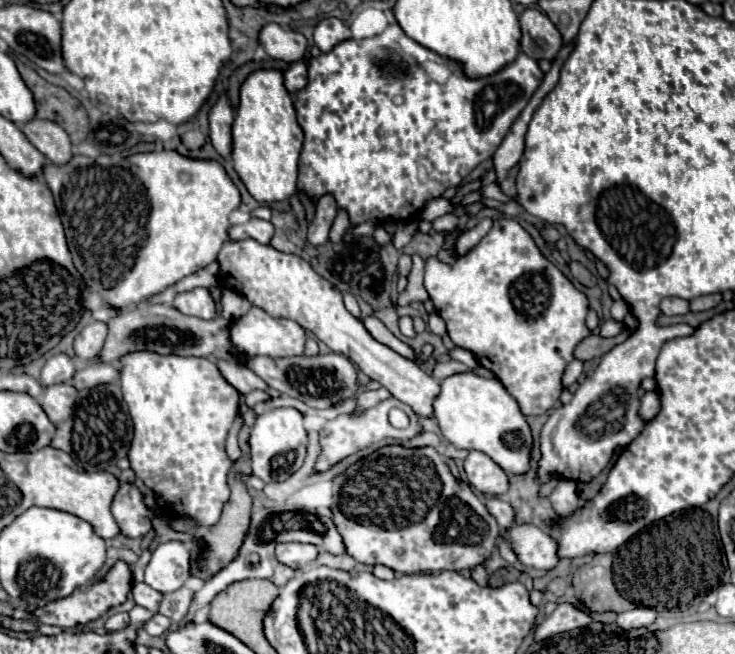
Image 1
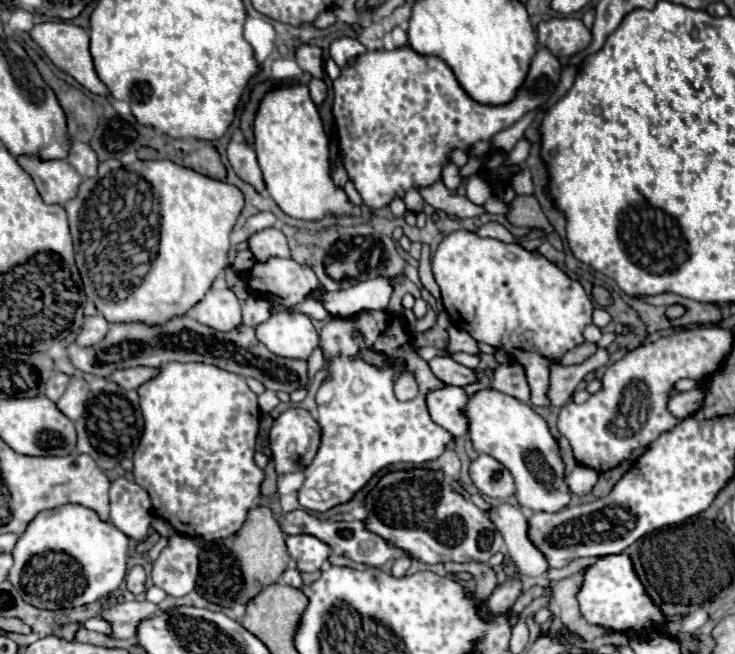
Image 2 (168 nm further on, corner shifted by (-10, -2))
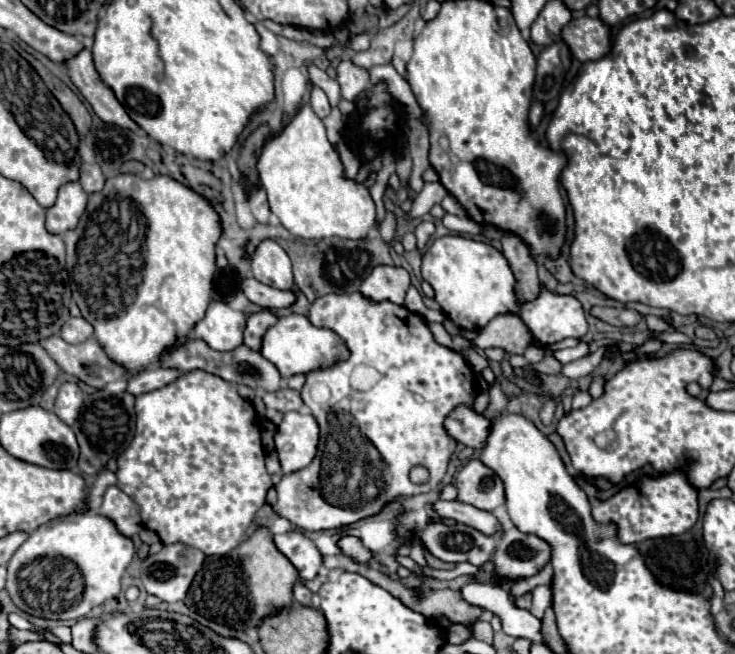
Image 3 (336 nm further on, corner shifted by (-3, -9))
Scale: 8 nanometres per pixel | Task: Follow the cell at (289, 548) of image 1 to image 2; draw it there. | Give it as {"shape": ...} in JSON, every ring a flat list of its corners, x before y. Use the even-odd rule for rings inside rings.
{"shape":[[300,534,300,536,286,536,286,546,290,558,296,562,300,572,316,572,328,560,332,548,320,542,314,536]]}

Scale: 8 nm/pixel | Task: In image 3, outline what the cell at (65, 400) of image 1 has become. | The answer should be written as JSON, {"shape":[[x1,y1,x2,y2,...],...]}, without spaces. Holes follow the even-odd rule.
{"shape":[[61,383,53,413,67,425,73,425,83,403,83,391,77,383]]}

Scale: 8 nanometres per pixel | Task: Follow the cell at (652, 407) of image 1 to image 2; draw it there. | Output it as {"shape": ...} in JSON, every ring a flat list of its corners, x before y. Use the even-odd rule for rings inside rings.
{"shape":[[696,386,690,392,676,392,670,400,668,400,668,410,672,412,672,416,676,418,686,418,690,416,704,400,704,386]]}

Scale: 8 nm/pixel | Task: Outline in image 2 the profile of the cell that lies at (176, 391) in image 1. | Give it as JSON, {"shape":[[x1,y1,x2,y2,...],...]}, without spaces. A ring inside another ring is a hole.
{"shape":[[172,362,172,364,164,364,152,380,144,382,138,388,138,396,140,396,140,410,144,416,144,434,142,434,140,444,134,452,134,482,140,484,144,490,148,490,154,512,158,516,162,516,164,520,168,520,174,526,174,530,184,536,200,536,200,538,204,538,204,542,232,536,244,524,248,510,256,504,256,500,260,496,260,482,264,480,264,470,260,470,254,464,254,444,256,444,258,418,260,418,256,394,246,386,246,380,242,376,224,372,222,368,216,368,212,364,194,364,194,362,192,364,176,364,176,362]]}

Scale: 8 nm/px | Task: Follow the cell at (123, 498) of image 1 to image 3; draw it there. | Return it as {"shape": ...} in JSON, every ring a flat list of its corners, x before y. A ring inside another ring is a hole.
{"shape":[[111,485,105,495,103,495,103,503,99,507,99,513,113,519,117,529,125,535,125,537,133,537,141,531,141,517,139,517,139,507,137,503,125,495,119,487]]}

